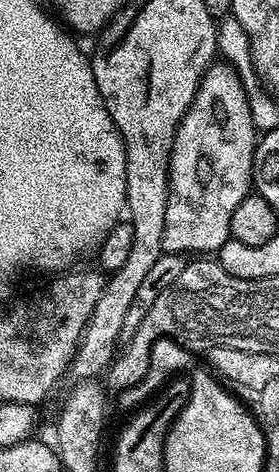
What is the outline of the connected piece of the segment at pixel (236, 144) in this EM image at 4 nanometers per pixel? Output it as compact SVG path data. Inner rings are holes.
M230 63L219 64L207 66L199 80L199 89L195 92L193 103L185 111L173 139L171 186L165 207L164 253L214 254L231 237L231 220L237 203L241 203L241 199L245 199L253 189L251 172L257 144L257 118L251 112L249 90L243 85L238 69Z

